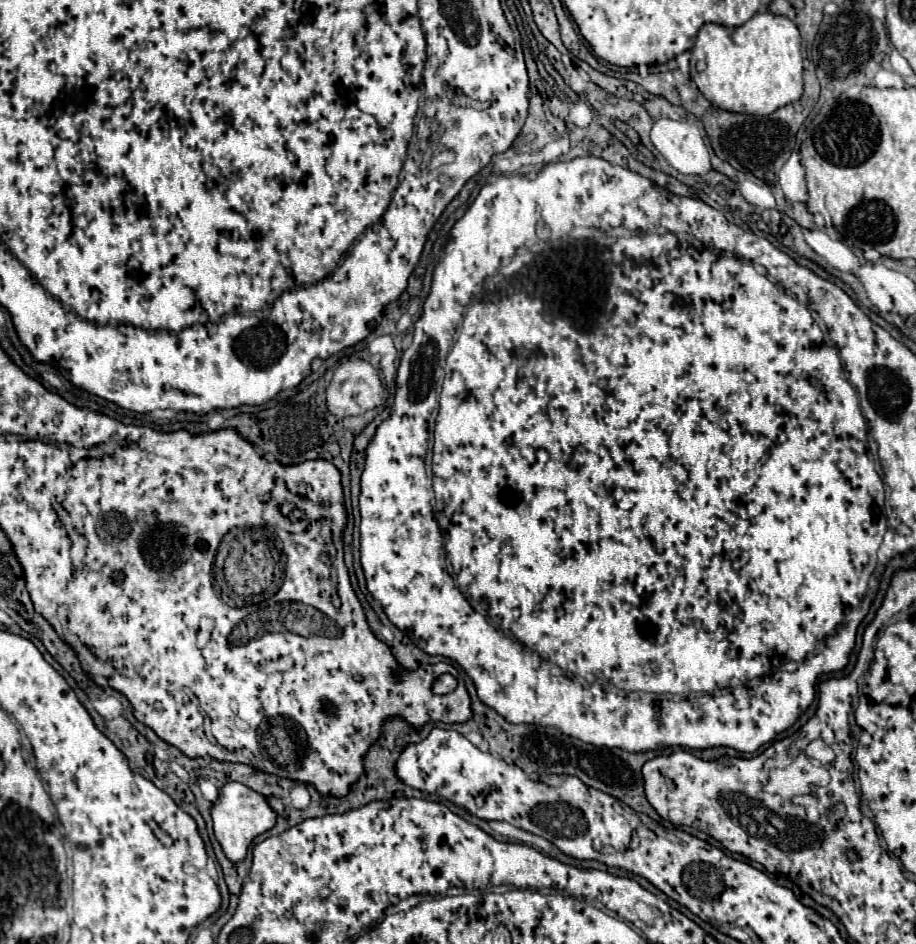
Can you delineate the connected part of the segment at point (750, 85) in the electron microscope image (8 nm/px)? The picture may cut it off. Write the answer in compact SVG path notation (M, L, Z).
M771 12L755 14L739 28L705 24L690 57L691 80L701 94L721 110L765 116L803 94L803 54L797 26Z

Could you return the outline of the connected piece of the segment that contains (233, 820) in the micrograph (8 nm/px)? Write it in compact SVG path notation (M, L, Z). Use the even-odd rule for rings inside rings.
M229 782L219 790L219 800L211 804L211 818L213 818L215 838L219 840L221 848L225 850L225 856L231 862L241 862L245 858L247 848L253 842L253 838L275 826L277 814L271 810L265 796L257 794L255 790L251 790L239 782Z

